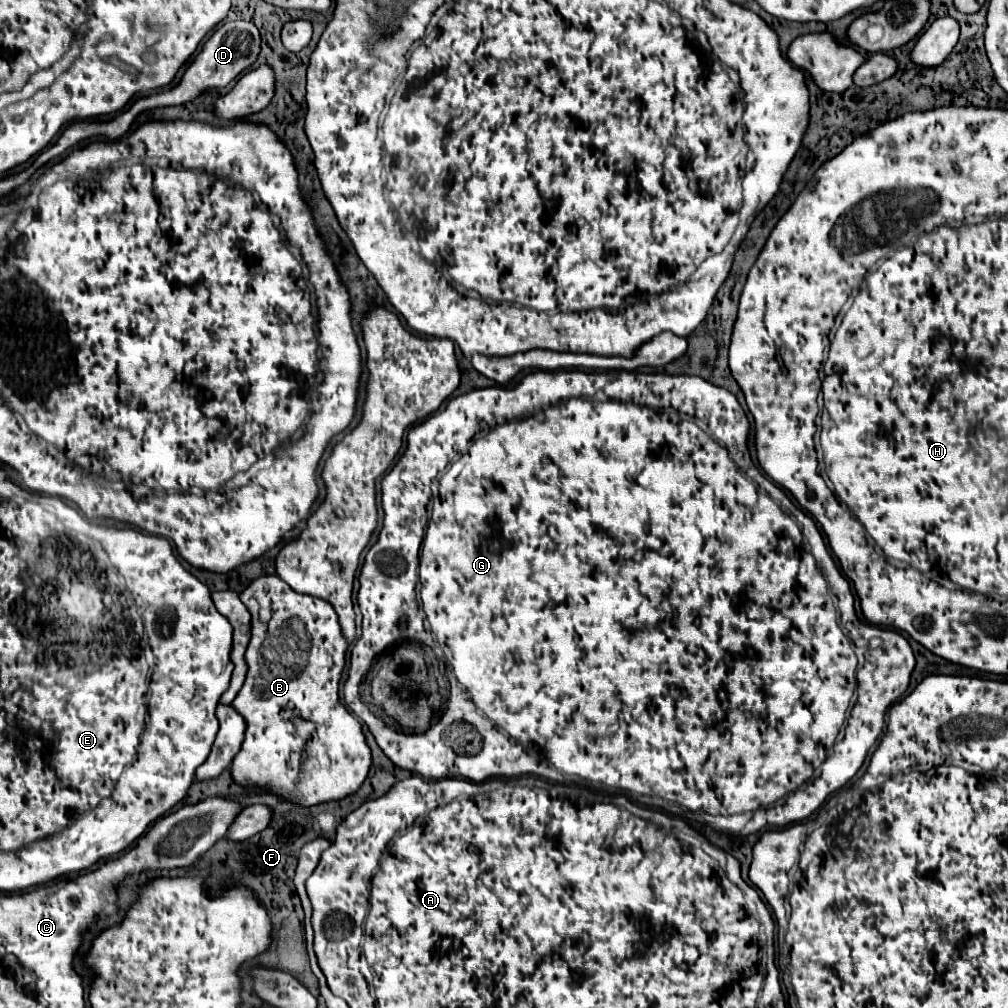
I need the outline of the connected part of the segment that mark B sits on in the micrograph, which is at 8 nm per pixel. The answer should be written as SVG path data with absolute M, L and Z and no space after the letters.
M261 576L253 580L241 592L241 602L253 616L253 630L245 652L249 674L233 702L247 722L243 746L231 764L235 782L263 786L265 790L283 796L297 792L301 802L307 804L345 798L367 778L371 750L359 720L339 702L339 680L345 666L347 642L341 634L341 624L333 606L317 596L295 592L279 576Z

